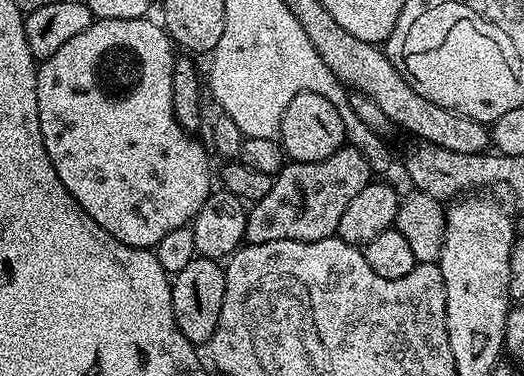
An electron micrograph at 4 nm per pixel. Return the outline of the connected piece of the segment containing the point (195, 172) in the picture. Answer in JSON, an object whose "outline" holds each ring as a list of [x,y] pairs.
{"outline":[[[91,20],[88,31],[68,39],[56,55],[37,66],[36,99],[46,154],[72,199],[120,243],[153,250],[168,231],[187,228],[193,222],[210,197],[212,186],[207,146],[183,129],[172,111],[175,46],[161,24],[150,20]]]}

